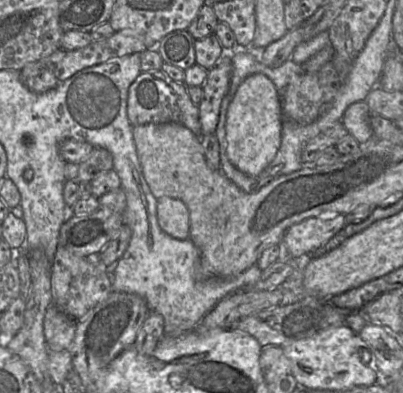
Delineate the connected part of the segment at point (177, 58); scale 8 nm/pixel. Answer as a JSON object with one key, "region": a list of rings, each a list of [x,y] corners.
{"region":[[[187,29],[176,30],[163,37],[156,50],[164,63],[186,70],[196,63],[194,41]]]}

